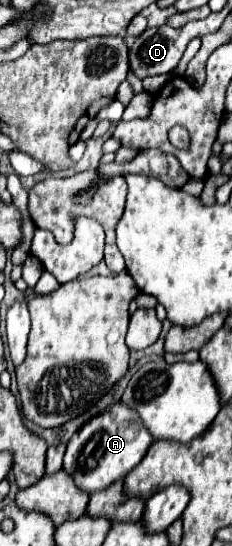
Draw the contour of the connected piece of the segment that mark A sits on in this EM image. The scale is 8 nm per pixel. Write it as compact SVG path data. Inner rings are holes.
M115 402L73 434L67 444L63 468L73 476L75 484L81 490L93 494L105 490L115 480L125 478L143 460L151 444L153 436L149 430L145 430L139 414L135 410L129 410L129 406L123 402Z

